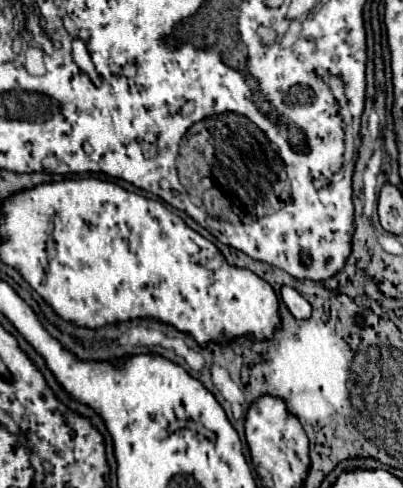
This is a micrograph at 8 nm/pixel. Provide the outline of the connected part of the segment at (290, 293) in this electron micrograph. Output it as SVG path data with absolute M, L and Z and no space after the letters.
M283 287L281 289L281 297L285 301L285 305L289 307L289 311L293 313L296 319L308 319L312 314L312 307L295 289L287 289Z

